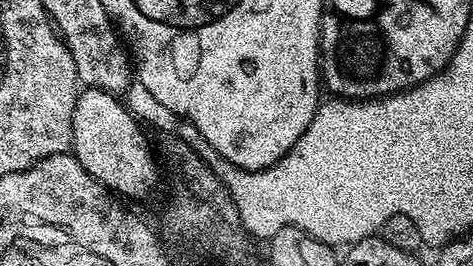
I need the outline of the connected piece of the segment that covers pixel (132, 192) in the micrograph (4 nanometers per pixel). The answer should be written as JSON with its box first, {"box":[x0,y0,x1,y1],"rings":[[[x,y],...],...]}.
{"box":[71,87,156,197],"rings":[[[85,87],[74,106],[71,151],[78,163],[109,192],[121,197],[144,196],[156,184],[156,160],[143,130],[141,122],[113,93]]]}

